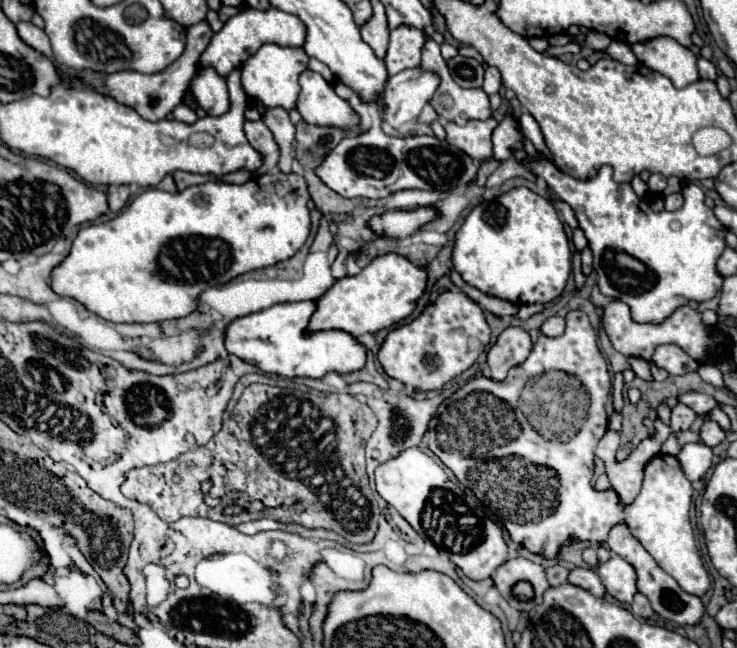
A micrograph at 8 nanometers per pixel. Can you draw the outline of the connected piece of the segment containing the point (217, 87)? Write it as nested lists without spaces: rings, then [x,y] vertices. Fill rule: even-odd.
[[[199,68],[197,74],[191,80],[191,92],[197,100],[197,104],[209,114],[209,116],[221,116],[229,110],[229,92],[225,78],[217,76],[213,68]]]

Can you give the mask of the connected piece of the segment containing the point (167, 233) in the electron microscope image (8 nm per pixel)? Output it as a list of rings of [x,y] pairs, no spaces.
[[[283,172],[255,176],[241,186],[207,182],[175,194],[151,188],[139,194],[117,218],[79,230],[69,254],[51,270],[51,290],[81,302],[89,312],[115,324],[183,318],[197,308],[197,296],[205,288],[227,284],[249,270],[291,258],[309,236],[307,202],[309,192],[303,176]]]

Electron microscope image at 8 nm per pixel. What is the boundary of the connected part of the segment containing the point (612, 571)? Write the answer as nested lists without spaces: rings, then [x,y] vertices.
[[[611,556],[607,562],[599,564],[597,574],[607,590],[607,594],[611,594],[615,600],[623,602],[623,604],[631,604],[633,596],[637,594],[637,574],[633,572],[633,566],[625,560],[621,560],[619,556]]]

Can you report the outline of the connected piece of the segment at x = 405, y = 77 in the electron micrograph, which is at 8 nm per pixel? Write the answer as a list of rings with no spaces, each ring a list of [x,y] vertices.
[[[421,66],[391,76],[383,92],[383,120],[393,128],[415,120],[435,94],[439,82],[439,74],[423,70]]]

